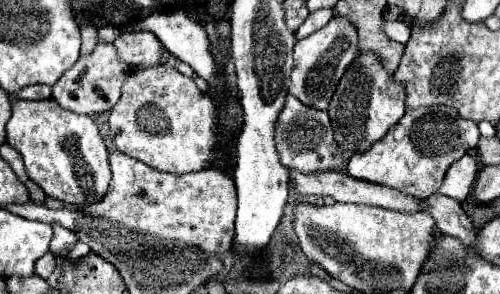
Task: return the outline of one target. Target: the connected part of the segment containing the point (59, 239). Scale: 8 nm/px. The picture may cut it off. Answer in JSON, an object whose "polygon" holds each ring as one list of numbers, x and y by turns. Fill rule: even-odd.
{"polygon":[[54,224,54,238,50,242,52,253,59,254,66,246,72,246,72,243,77,241,78,237,75,232]]}

